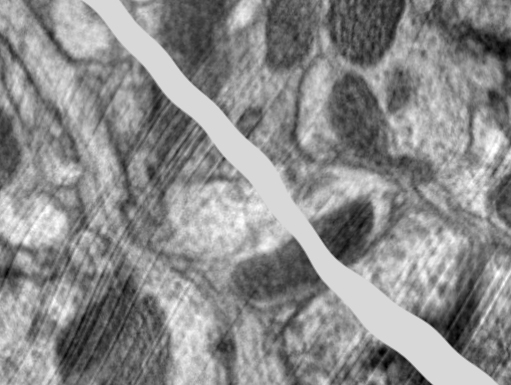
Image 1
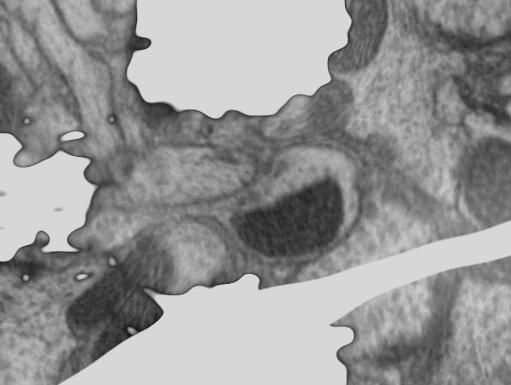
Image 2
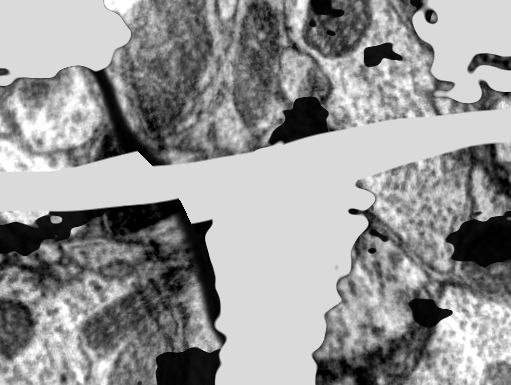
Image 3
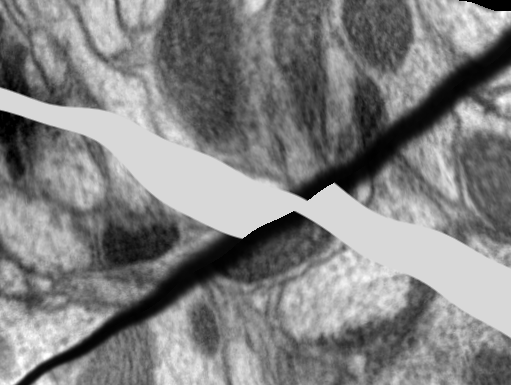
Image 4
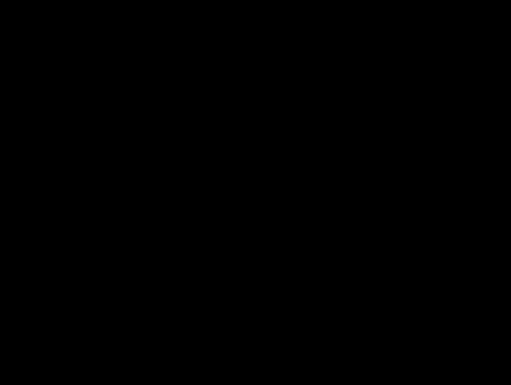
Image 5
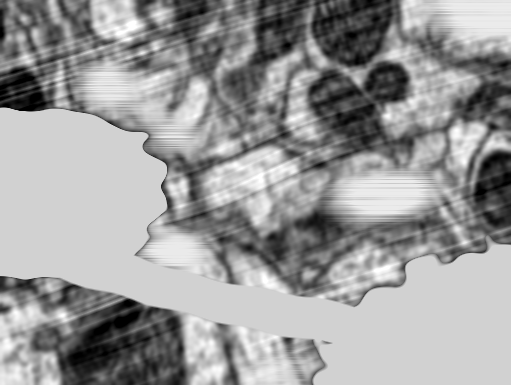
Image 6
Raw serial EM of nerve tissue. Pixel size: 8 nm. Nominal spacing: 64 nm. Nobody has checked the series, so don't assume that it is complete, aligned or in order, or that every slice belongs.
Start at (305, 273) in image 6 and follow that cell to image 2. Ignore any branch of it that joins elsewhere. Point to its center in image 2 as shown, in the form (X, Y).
(281, 273)

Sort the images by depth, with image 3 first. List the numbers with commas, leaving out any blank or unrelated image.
3, 4, 2, 1, 6

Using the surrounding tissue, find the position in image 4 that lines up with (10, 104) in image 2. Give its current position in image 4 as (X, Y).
(33, 145)

